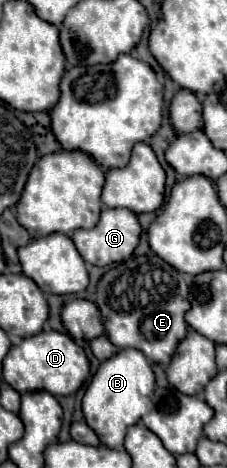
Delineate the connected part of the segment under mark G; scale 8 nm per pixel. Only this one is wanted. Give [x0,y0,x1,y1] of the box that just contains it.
[72,209,140,267]

